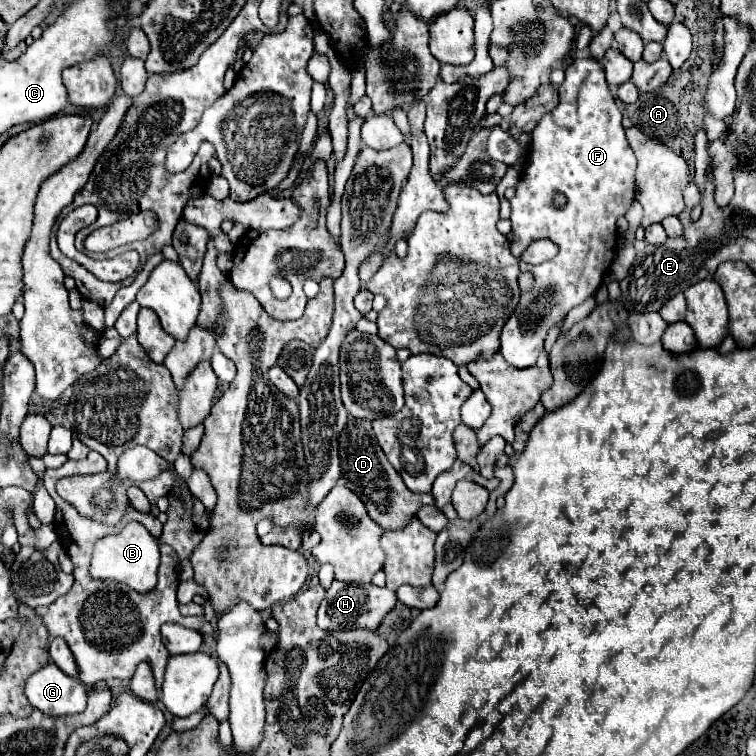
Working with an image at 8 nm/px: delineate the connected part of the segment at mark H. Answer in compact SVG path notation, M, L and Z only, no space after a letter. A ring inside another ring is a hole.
M333 581L327 589L319 613L317 623L321 629L353 629L353 627L365 627L365 629L377 629L381 619L395 607L397 597L395 591L389 591L387 587L375 587L373 583L359 585L359 583L345 583L345 581Z

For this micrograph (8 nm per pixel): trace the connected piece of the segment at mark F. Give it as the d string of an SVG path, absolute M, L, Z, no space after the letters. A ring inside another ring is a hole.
M577 59L565 69L559 105L543 115L533 129L527 155L517 193L511 199L511 223L517 235L511 253L519 259L539 239L557 243L559 253L541 265L519 263L521 273L531 273L535 283L529 291L521 291L519 305L505 321L499 337L501 355L519 369L535 365L549 329L601 285L617 253L617 219L635 201L635 155L625 139L621 111L595 59ZM557 193L567 199L563 207L553 205ZM587 261L595 263L595 281L583 279Z

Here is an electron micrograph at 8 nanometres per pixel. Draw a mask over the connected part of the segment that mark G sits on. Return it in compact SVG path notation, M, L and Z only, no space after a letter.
M55 663L45 665L25 681L25 697L35 709L53 717L83 713L87 705L85 685L67 677Z

